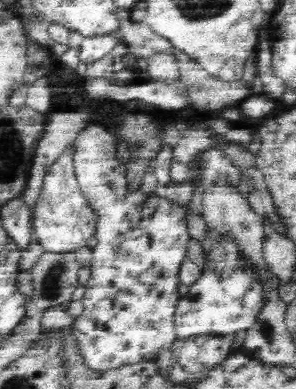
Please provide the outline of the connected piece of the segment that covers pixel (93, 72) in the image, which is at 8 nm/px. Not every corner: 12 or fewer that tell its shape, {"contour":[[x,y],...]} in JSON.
{"contour":[[117,44],[103,58],[86,64],[86,77],[113,84],[135,82],[133,70],[121,64],[127,54]]}

